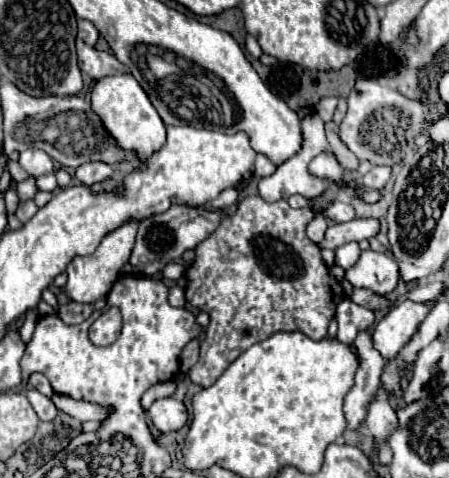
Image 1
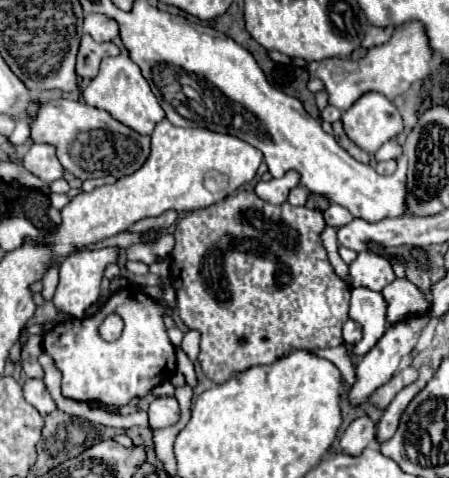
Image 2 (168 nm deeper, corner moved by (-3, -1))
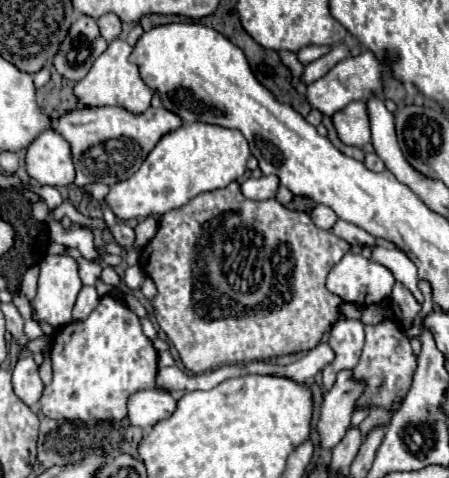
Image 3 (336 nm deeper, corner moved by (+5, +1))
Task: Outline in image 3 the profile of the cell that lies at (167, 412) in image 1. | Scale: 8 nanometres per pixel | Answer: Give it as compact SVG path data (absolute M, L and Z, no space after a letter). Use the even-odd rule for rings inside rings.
M150 388L134 392L128 398L128 420L142 430L150 430L160 420L166 420L176 410L176 400L168 390Z

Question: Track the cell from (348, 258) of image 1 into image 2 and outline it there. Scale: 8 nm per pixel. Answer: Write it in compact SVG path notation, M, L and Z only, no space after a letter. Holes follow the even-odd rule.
M370 250L358 252L356 260L350 264L352 286L366 286L370 290L382 290L394 280L392 266L386 258L372 254Z

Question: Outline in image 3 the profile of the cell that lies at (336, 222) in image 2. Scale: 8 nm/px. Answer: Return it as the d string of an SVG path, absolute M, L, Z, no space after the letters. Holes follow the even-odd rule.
M324 204L314 206L314 210L310 212L310 218L312 218L312 222L314 222L318 228L322 228L322 230L330 230L330 228L334 226L334 222L338 220L336 214L334 214L334 210L328 208L328 206L324 206Z

